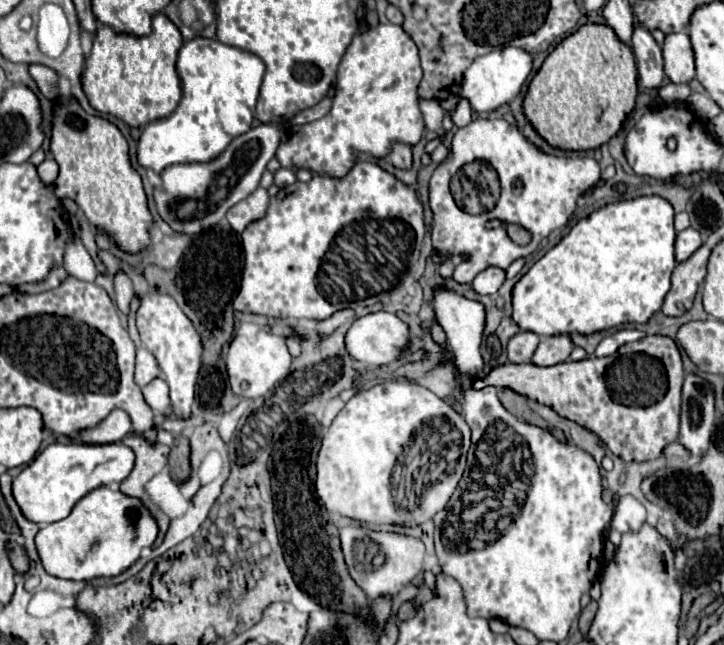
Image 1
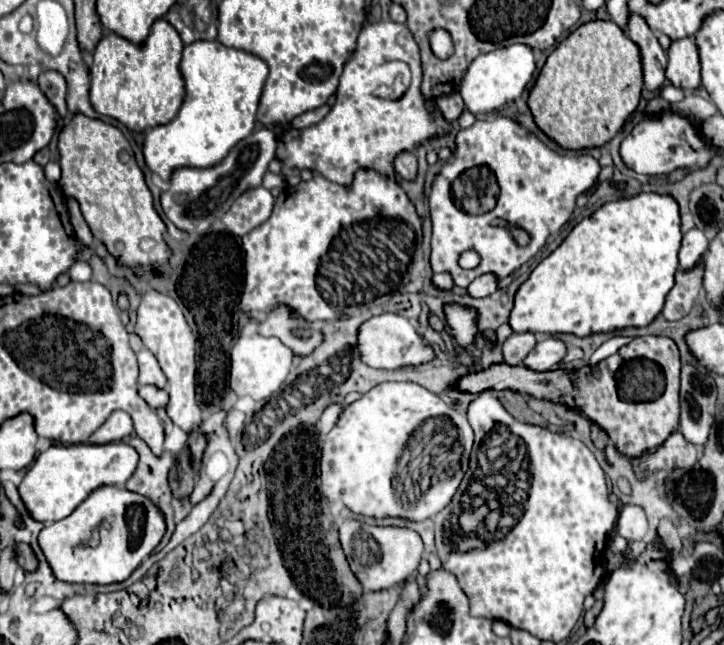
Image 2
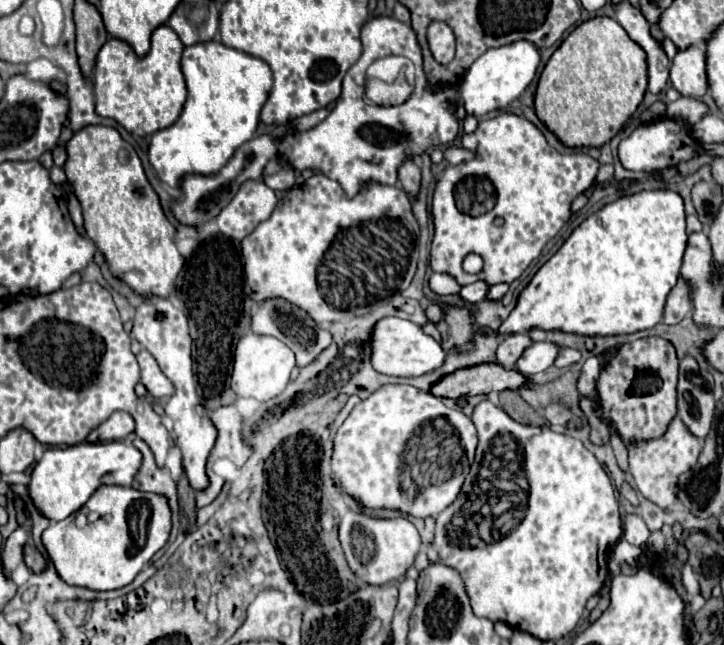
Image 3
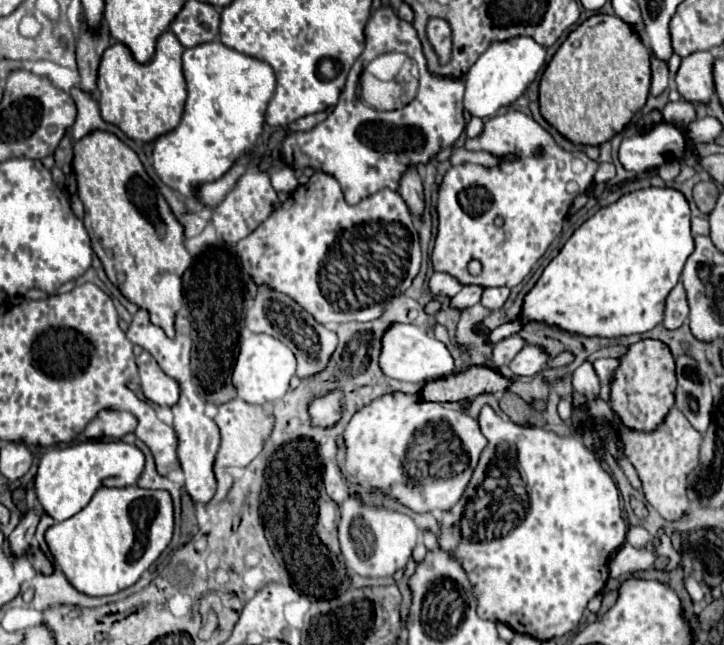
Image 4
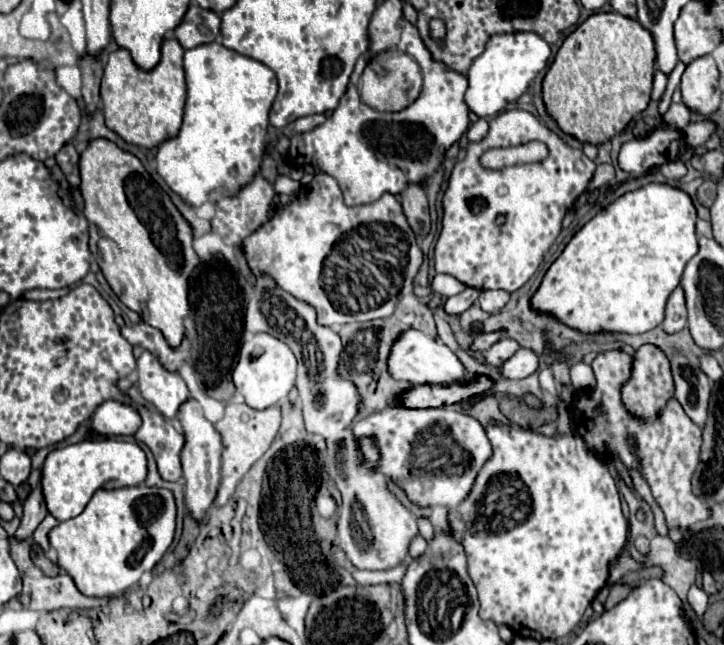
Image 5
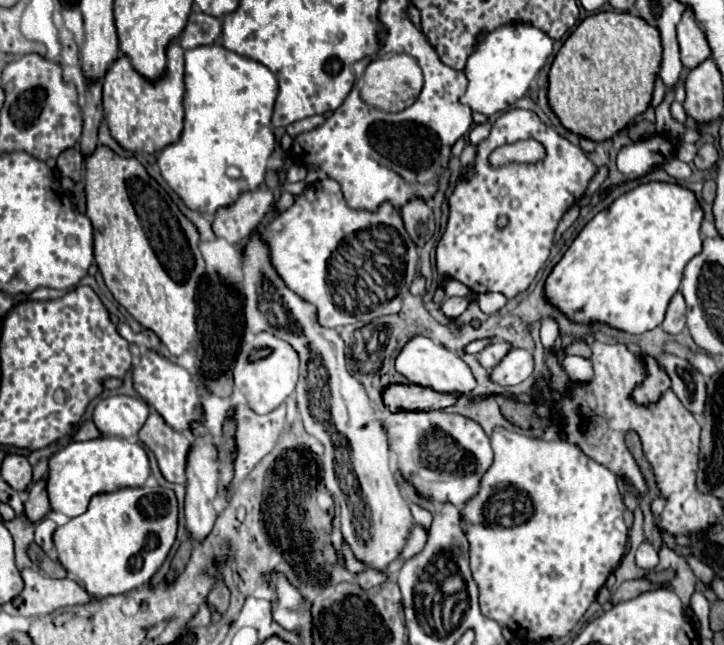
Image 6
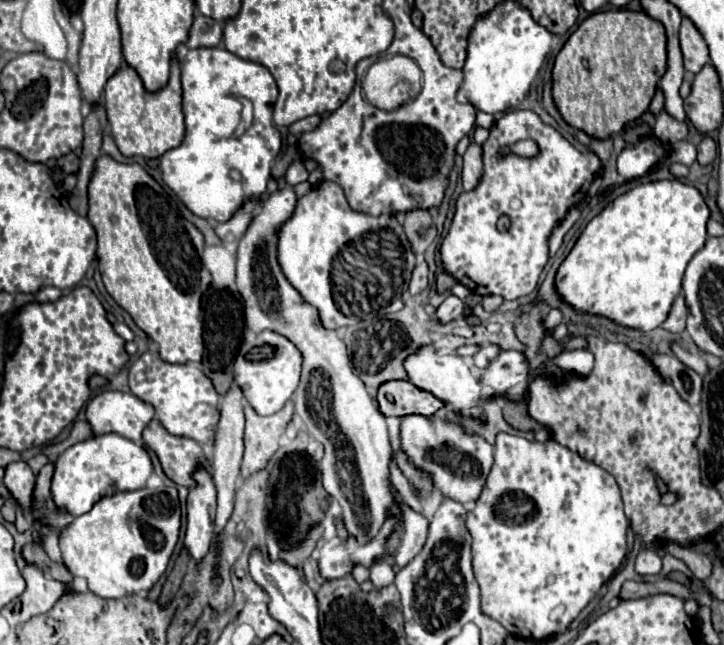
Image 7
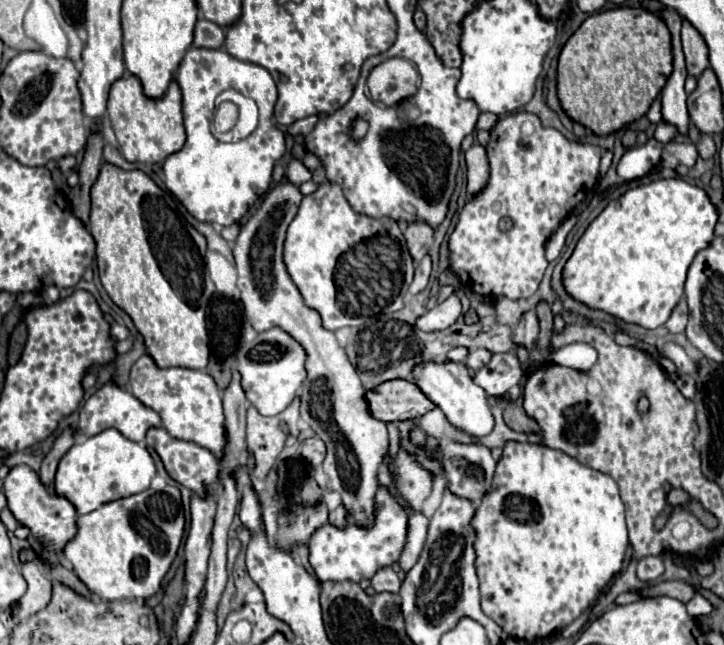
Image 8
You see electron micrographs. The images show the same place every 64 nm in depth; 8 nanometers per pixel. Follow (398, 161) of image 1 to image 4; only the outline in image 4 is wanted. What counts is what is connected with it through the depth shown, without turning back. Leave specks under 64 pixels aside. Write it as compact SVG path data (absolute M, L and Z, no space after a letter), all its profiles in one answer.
M408 168L402 174L398 192L404 198L404 202L408 204L410 212L416 218L420 218L422 216L422 210L424 210L424 192L422 192L422 180L420 180L420 174L418 174L416 168Z

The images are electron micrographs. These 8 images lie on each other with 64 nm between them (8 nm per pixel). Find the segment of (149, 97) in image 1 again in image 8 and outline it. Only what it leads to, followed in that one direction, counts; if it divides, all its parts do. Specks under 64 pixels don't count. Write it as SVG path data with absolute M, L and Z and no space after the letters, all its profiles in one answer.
M122 76L110 88L108 118L118 138L120 152L128 162L164 162L166 156L178 152L186 142L182 124L182 94L176 80L172 80L162 98L148 98L136 76Z

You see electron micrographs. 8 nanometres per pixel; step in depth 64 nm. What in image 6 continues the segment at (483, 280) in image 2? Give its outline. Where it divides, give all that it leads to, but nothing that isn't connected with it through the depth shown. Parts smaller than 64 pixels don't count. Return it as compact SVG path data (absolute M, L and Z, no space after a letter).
M468 294L468 296L458 296L458 298L446 298L446 302L442 304L442 312L444 312L444 316L446 318L458 318L464 310L466 310L466 306L470 304L470 298L472 298L472 294Z

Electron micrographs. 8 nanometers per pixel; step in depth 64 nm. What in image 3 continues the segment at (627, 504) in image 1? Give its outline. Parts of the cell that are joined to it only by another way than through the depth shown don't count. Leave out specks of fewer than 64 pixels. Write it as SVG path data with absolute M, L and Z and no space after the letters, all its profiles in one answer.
M636 512L624 516L624 520L622 520L622 538L624 540L628 540L634 546L644 546L648 536L650 536L650 530Z

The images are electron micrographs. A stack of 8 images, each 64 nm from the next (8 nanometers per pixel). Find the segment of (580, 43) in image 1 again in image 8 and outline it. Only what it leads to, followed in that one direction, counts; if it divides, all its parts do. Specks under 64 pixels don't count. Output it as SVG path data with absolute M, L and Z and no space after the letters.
M612 8L586 18L570 36L558 56L558 100L572 122L582 124L596 136L608 136L642 118L656 100L672 72L670 32L662 18L642 8Z

